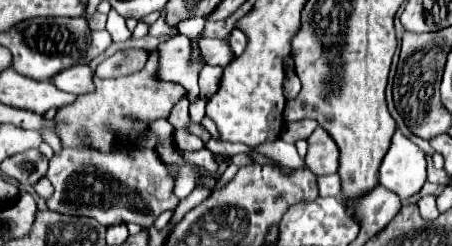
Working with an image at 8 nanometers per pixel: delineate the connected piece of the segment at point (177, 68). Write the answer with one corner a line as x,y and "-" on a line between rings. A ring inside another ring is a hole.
185,35
171,37
169,41
159,45
159,79
169,79
173,83
181,83
189,91
189,103
199,99
199,85
197,85
197,75
201,67
205,65
205,57
199,53
197,59
191,59
191,41

